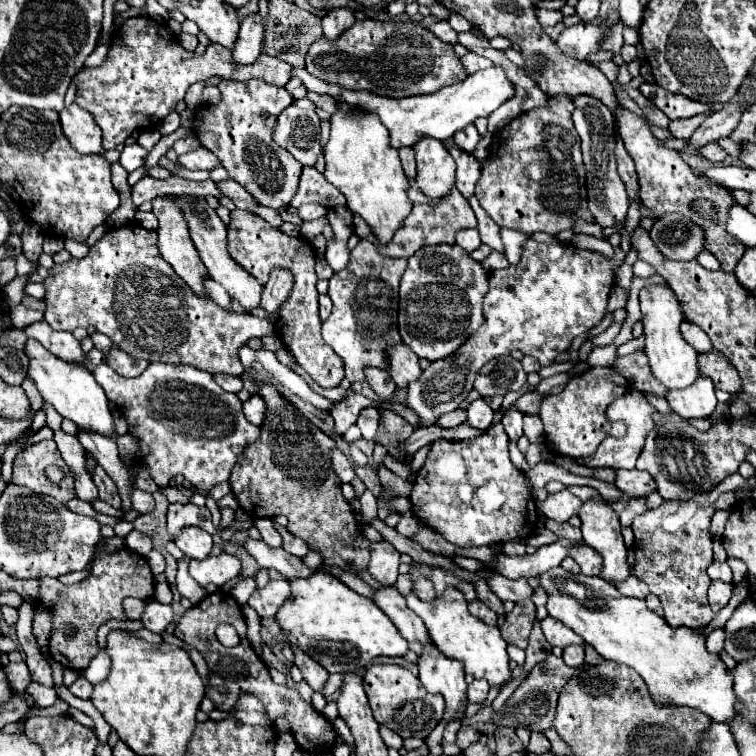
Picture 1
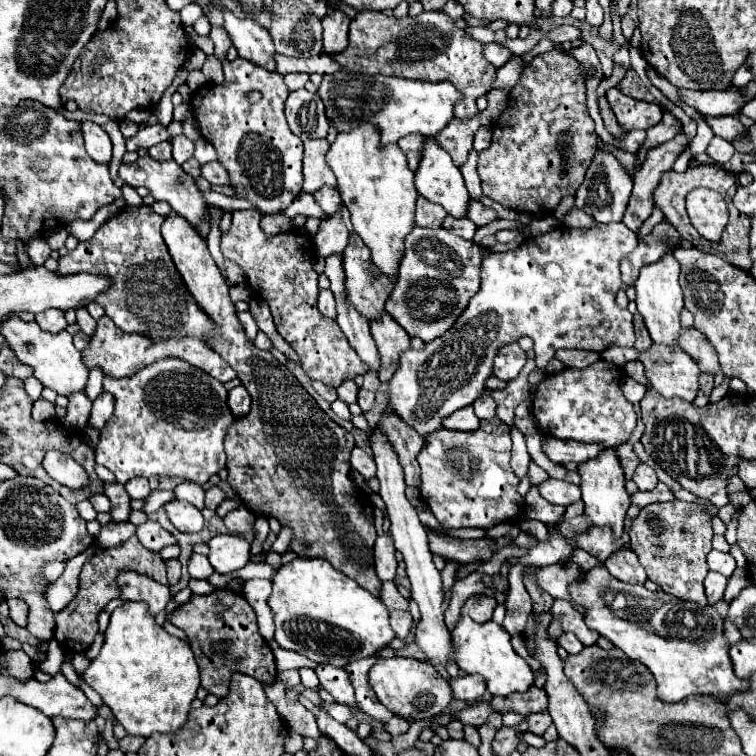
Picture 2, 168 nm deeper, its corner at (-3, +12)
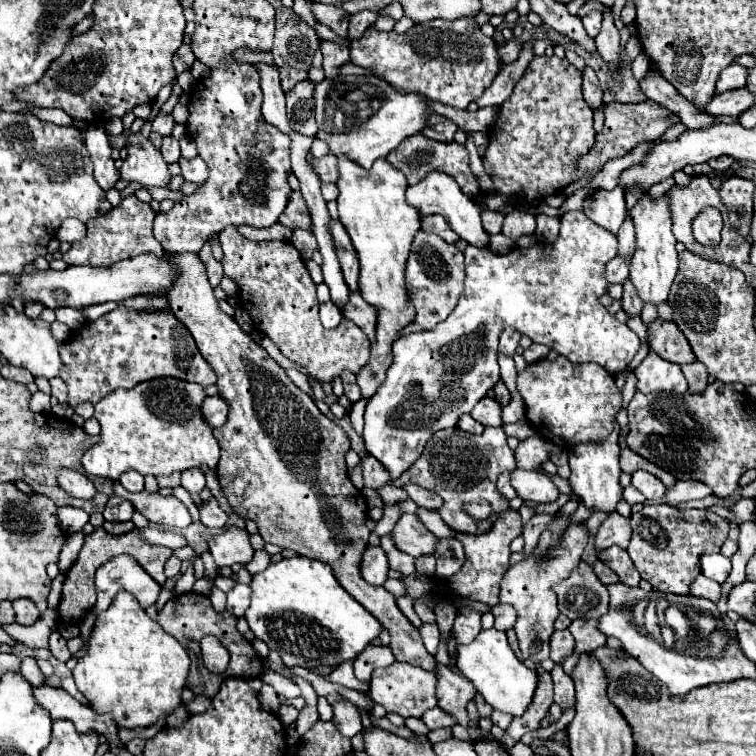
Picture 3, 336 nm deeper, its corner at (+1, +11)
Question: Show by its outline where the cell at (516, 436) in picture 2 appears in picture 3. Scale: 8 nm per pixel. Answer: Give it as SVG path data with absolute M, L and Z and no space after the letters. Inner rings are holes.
M503 473L499 479L497 479L497 489L499 489L499 493L505 497L505 499L513 499L515 497L515 489L511 489L511 483L507 481L507 477L509 477L511 473Z

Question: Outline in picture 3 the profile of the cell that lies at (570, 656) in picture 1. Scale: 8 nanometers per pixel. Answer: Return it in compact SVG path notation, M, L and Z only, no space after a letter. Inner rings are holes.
M569 629L553 631L551 635L551 659L555 663L563 663L575 649L575 639Z

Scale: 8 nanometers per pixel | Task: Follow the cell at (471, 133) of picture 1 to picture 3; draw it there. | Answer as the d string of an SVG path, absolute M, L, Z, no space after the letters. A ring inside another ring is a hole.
M461 17L459 21L441 21L433 19L427 23L413 25L407 33L379 33L377 29L369 27L365 35L357 41L351 41L351 63L365 67L385 79L391 85L419 91L435 101L441 101L445 105L467 109L467 105L483 95L483 91L493 83L493 79L499 73L499 55L495 41L481 33L481 27L477 25L475 17Z

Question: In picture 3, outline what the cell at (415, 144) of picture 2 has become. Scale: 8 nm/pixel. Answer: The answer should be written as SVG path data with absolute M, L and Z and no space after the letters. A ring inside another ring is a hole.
M415 133L411 137L407 137L405 141L401 141L401 145L391 151L387 155L387 161L391 165L395 165L395 169L399 169L405 177L407 177L407 183L413 185L413 183L419 183L425 175L429 175L431 171L439 171L439 173L447 173L451 175L457 185L463 189L463 193L477 201L481 197L481 187L479 187L479 179L471 173L469 169L469 153L463 145L457 145L455 141L453 143L441 143L441 141L431 141L429 137L423 137L421 133Z

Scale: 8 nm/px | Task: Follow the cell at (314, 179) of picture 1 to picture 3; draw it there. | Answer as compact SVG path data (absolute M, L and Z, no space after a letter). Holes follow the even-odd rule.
M309 155L309 161L311 161L311 165L315 167L315 171L319 173L319 177L321 177L323 183L337 183L337 179L339 179L337 157L325 155L323 159L313 159L313 157Z

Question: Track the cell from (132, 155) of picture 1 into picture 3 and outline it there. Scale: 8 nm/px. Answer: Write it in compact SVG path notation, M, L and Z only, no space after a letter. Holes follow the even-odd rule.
M159 113L155 119L153 119L153 131L157 131L157 133L161 133L163 137L167 137L167 135L171 135L171 131L173 131L173 125L175 125L175 121L173 121L173 117L171 115L165 115L165 113Z

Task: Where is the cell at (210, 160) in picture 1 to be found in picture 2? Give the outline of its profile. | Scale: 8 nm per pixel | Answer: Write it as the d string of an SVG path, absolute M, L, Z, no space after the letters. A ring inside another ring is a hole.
M175 136L171 138L171 144L173 144L173 158L177 164L183 164L193 156L195 144L187 136Z

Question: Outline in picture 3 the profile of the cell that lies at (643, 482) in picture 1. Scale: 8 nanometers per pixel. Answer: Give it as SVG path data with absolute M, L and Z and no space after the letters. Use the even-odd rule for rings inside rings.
M637 471L635 475L633 475L633 487L635 489L639 489L647 499L655 499L655 497L663 497L665 495L665 491L667 491L667 487L655 477L655 475L651 475L651 473L647 473L647 471Z

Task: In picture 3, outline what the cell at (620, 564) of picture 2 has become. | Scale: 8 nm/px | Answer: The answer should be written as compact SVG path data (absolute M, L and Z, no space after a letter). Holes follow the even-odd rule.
M619 547L603 549L599 553L599 559L619 575L621 583L631 585L631 587L639 585L639 581L641 581L639 571L635 569L635 565L633 565L633 561L631 561L631 557L629 557L629 553L625 549L619 549Z

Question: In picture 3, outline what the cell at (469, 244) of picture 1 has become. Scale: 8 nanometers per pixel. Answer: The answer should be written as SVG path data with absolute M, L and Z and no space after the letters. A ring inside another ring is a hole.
M429 215L429 217L421 217L421 229L427 233L435 233L439 235L443 241L447 243L455 243L459 237L455 237L455 231L447 225L447 221L439 215Z

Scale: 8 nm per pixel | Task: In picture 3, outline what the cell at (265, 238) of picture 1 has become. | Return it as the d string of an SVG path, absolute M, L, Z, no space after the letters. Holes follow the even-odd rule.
M235 227L223 229L219 241L223 247L221 265L225 277L233 279L239 287L241 307L249 313L253 325L265 333L287 359L307 367L311 377L321 381L331 381L345 369L359 373L369 359L371 341L351 321L335 329L325 329L321 325L315 283L299 251L289 241L255 243L239 235Z

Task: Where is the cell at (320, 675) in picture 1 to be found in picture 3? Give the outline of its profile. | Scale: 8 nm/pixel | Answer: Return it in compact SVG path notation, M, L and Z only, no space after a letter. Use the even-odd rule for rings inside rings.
M337 703L333 707L333 725L337 727L337 731L351 739L353 735L357 735L361 729L363 729L363 723L361 723L361 715L357 711L357 707L353 703Z

